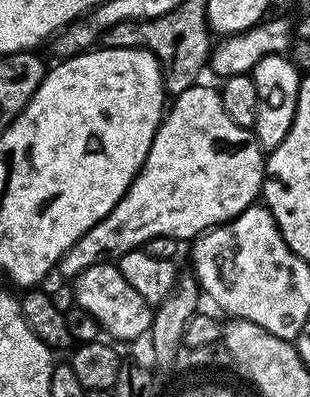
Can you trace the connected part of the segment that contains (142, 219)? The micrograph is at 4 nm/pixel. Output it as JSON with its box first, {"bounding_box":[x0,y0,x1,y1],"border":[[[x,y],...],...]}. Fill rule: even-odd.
{"bounding_box":[59,84,265,280],"border":[[[195,84],[187,88],[187,92],[176,95],[168,107],[167,113],[157,127],[151,148],[147,152],[147,160],[135,180],[127,188],[127,192],[111,208],[111,212],[103,220],[96,222],[67,252],[59,263],[62,279],[75,280],[87,268],[106,260],[122,258],[127,252],[144,247],[147,240],[155,236],[171,236],[178,240],[192,240],[198,234],[220,226],[222,222],[230,222],[239,212],[254,205],[261,193],[261,185],[265,179],[265,160],[257,136],[248,126],[235,124],[227,112],[223,112],[220,93],[209,86]]]}

